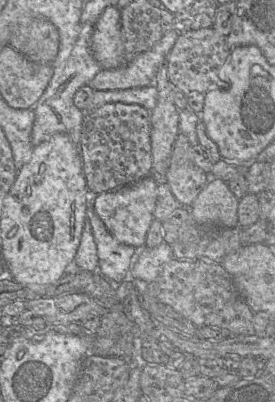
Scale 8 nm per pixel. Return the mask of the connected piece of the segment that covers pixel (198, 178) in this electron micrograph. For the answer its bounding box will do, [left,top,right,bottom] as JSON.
[165,134,209,208]

